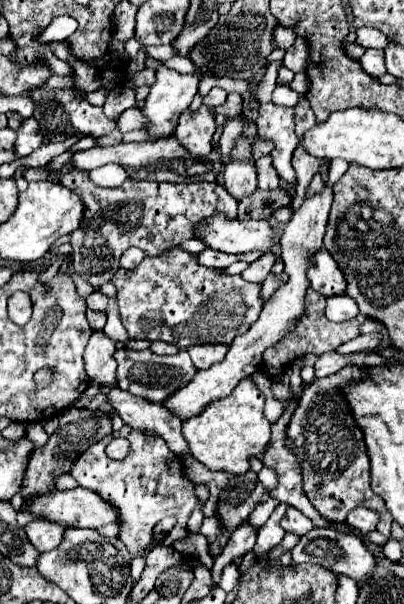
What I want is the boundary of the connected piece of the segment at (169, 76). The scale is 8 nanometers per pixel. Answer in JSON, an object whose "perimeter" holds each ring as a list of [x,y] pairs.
{"perimeter":[[[159,66],[159,68],[155,70],[155,74],[157,74],[157,80],[155,80],[155,84],[151,86],[151,94],[147,96],[145,108],[143,108],[141,112],[143,112],[143,116],[149,118],[149,128],[147,128],[147,132],[149,132],[153,138],[165,138],[165,136],[169,136],[169,134],[175,130],[175,126],[177,126],[177,122],[179,122],[179,116],[181,116],[183,110],[187,110],[189,104],[193,102],[197,90],[199,90],[199,82],[201,82],[201,78],[205,76],[205,70],[199,68],[199,66],[195,66],[195,72],[193,72],[193,74],[179,74],[179,72],[175,72],[175,70],[169,70],[169,68],[165,68],[165,66]]]}

